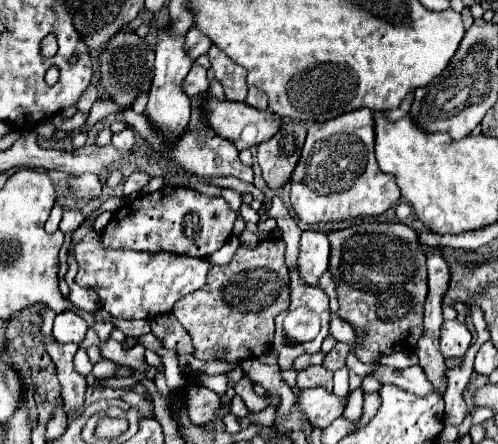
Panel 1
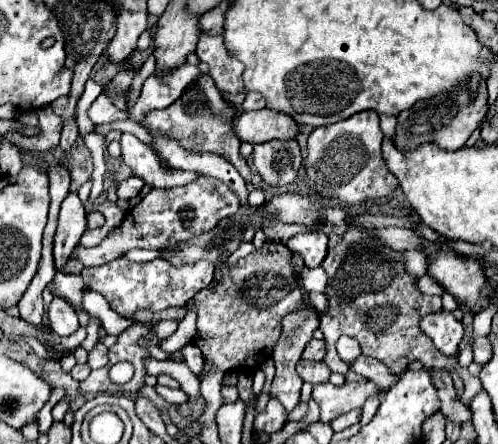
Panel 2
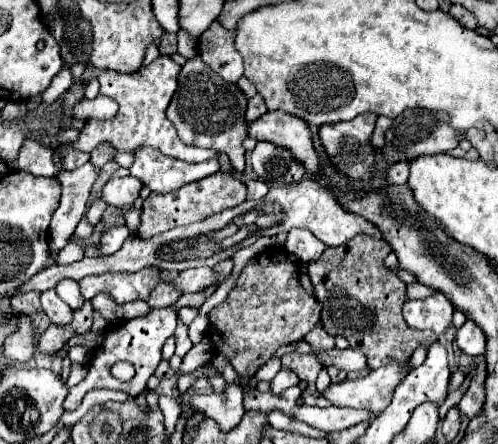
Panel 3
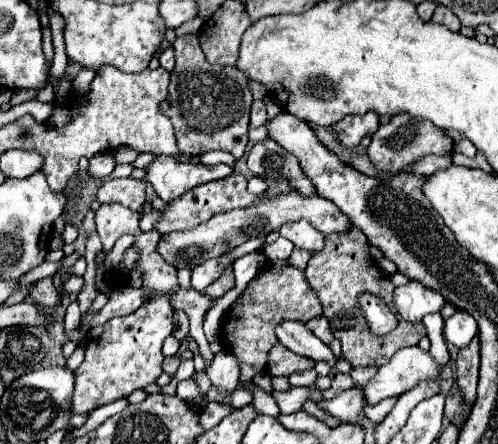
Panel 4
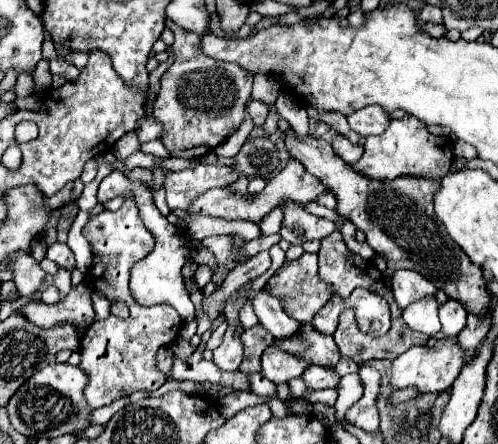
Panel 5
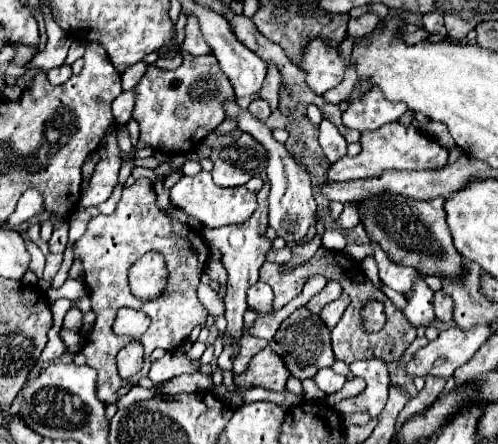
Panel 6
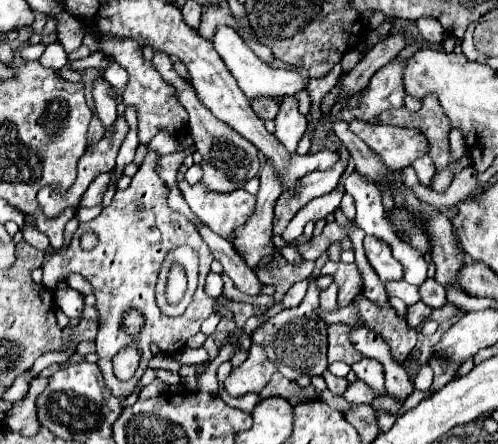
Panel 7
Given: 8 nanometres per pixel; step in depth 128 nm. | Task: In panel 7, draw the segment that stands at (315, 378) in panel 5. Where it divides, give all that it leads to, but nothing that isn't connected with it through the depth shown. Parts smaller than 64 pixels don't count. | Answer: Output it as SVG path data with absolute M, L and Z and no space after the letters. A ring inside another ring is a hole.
M328 370L322 374L322 378L326 380L326 386L328 386L328 390L330 390L332 394L336 394L336 396L342 396L342 394L346 392L346 388L348 388L348 382L346 382L346 378L338 378L338 376L330 374Z

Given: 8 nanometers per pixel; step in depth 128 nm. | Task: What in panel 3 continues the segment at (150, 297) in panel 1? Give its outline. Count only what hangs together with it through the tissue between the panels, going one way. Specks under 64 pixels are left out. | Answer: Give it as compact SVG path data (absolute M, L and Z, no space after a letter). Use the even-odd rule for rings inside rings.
M144 268L134 274L126 272L108 272L100 276L86 276L80 284L80 294L90 300L98 292L108 292L118 304L132 302L132 300L146 300L150 290L160 282L158 268ZM194 268L194 270L184 270L180 278L172 282L172 286L176 286L182 294L186 294L186 292L198 292L214 282L216 282L214 268Z

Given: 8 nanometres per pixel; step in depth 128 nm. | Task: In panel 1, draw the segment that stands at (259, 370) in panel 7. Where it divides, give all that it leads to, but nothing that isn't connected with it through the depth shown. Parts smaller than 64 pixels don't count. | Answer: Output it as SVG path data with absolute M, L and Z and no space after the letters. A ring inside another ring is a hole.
M310 366L306 370L298 370L296 376L298 388L316 388L322 386L326 390L332 390L332 372L324 366Z

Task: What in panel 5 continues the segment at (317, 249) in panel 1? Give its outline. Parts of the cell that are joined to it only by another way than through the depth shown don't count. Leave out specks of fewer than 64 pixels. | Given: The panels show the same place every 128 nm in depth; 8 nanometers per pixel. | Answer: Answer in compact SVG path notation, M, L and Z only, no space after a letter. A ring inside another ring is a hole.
M284 202L280 208L284 212L280 236L284 240L288 240L290 244L304 244L308 240L322 240L340 228L336 222L330 222L326 218L306 212L304 204Z

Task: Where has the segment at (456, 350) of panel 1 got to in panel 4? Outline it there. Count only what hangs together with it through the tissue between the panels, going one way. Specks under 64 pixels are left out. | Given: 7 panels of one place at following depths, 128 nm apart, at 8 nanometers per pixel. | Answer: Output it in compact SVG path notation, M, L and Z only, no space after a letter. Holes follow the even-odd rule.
M410 280L406 286L398 286L394 290L394 306L398 314L408 322L420 322L424 314L440 312L442 304L444 298L440 292L432 292L416 280Z

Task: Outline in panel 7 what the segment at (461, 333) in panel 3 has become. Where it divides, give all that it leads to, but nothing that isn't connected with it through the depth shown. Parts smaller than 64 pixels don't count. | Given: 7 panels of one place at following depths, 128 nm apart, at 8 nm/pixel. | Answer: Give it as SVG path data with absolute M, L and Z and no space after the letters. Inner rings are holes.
M426 278L426 282L420 286L420 300L432 308L440 308L446 304L446 290L434 278Z

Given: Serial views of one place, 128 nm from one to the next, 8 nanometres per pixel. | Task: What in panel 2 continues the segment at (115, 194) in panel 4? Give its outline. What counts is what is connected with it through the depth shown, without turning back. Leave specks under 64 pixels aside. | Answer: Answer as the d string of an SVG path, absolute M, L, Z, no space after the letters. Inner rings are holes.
M130 176L128 180L124 180L124 182L120 182L120 184L118 184L116 194L118 194L118 198L120 198L120 200L130 200L130 198L138 196L138 192L142 190L142 186L144 186L144 180L142 180L142 178Z

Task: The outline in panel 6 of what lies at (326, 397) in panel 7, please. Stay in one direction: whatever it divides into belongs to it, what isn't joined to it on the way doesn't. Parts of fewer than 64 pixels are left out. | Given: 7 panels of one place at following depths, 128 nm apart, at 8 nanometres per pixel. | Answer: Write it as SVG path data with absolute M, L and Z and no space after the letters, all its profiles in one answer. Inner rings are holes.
M370 358L364 362L352 362L350 370L354 376L362 376L366 380L366 388L360 396L347 398L346 406L339 402L335 404L334 409L340 414L368 410L370 416L378 416L384 410L388 398L388 386L390 386L390 374L386 362L378 358Z

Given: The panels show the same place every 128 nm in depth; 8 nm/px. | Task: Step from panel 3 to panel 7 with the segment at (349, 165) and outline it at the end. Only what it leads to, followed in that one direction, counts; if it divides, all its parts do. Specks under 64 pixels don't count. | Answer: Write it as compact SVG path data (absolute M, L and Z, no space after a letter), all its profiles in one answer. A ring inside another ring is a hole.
M392 60L382 66L372 78L360 98L360 104L352 110L344 110L344 122L360 118L364 122L376 122L376 116L384 110L404 104L404 60Z

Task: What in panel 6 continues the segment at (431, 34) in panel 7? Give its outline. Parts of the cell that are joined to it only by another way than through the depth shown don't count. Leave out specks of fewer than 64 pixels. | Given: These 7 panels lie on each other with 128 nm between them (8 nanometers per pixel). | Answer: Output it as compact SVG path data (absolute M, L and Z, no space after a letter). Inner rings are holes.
M428 12L422 16L422 24L424 24L424 30L430 32L430 34L442 34L446 36L446 30L444 30L444 20L438 12Z

